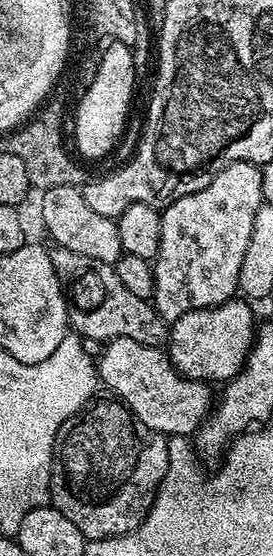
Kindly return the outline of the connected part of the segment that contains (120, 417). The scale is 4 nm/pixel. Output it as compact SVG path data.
M94 401L72 414L59 428L53 445L53 475L49 477L51 505L63 512L63 516L67 516L67 520L71 520L71 524L75 524L75 528L79 528L87 540L117 538L139 528L147 516L149 505L153 503L157 485L169 467L166 435L147 428L147 424L138 420L124 402L112 401Z

